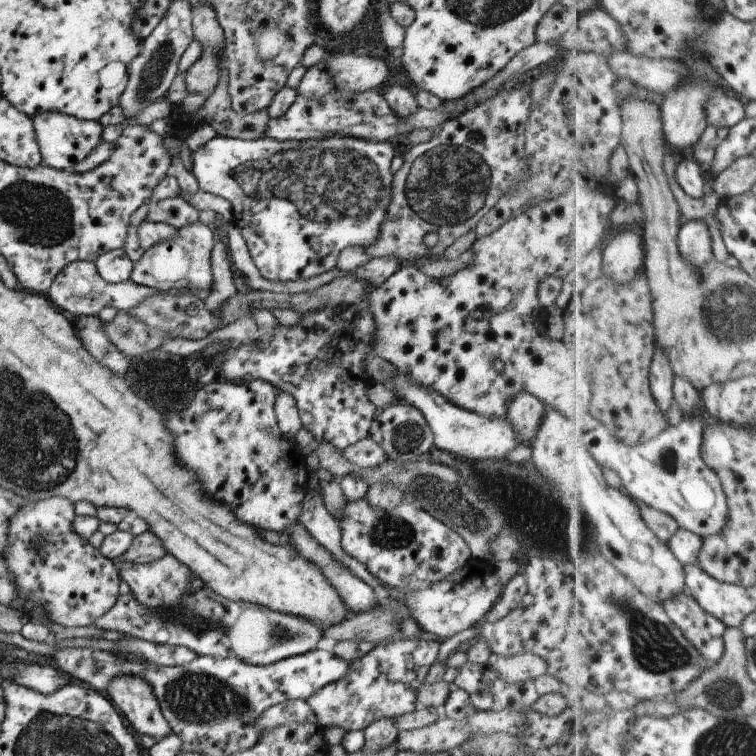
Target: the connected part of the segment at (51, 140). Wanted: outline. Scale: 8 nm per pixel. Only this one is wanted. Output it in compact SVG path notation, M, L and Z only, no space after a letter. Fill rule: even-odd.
M39 111L32 116L32 127L42 164L57 170L75 172L77 161L83 160L101 142L103 127L98 121L84 121L59 111Z

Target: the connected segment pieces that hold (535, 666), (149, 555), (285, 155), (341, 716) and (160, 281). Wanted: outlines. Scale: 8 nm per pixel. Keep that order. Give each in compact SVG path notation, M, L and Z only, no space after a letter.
M493 653L489 656L489 665L487 666L498 677L511 684L521 684L546 673L545 661L533 653L523 653L510 657L495 656Z
M147 530L135 535L129 548L119 558L121 563L144 565L160 559L165 553L162 542Z
M215 134L205 143L191 144L190 173L203 192L229 202L232 221L264 280L306 279L335 267L337 254L346 246L365 248L375 240L391 194L389 163L393 147L391 141L366 141L341 135L297 143L267 137L241 140Z
M395 638L386 643L376 643L367 654L350 662L347 672L341 678L319 687L304 701L322 728L338 726L344 730L344 734L363 729L368 722L381 716L394 718L411 712L418 688L436 662L440 643L438 639L418 638Z
M200 221L183 225L177 234L142 251L142 255L132 263L129 280L138 285L156 288L158 291L189 289L197 292L212 284L210 269L210 250L216 241L212 226L203 225Z

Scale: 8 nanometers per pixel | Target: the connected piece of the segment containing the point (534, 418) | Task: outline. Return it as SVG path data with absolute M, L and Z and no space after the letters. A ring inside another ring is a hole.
M519 392L507 405L506 420L513 426L519 441L530 446L537 434L545 405L529 392Z

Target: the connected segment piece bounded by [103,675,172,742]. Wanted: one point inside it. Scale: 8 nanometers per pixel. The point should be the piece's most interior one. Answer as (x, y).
(133, 698)

